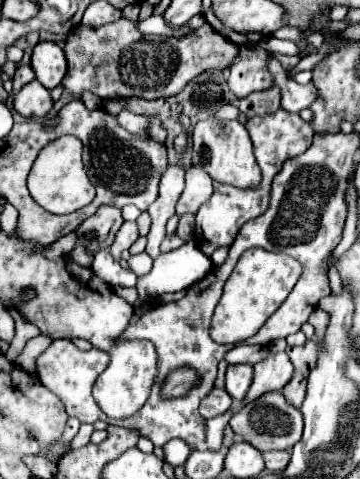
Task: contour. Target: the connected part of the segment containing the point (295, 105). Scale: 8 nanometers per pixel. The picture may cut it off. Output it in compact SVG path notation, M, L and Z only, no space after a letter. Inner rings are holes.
M274 55L268 57L268 69L274 77L274 85L280 89L280 105L288 113L298 113L300 109L310 107L310 103L316 99L316 89L312 83L300 85L290 79Z

